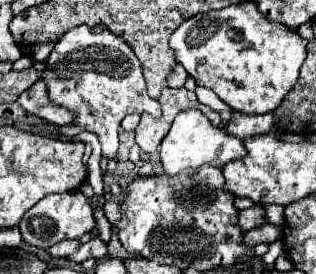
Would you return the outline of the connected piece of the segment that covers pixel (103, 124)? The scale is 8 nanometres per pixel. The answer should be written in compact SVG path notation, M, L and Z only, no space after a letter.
M77 26L69 30L53 46L45 62L45 70L41 72L41 80L45 80L49 100L75 114L73 126L81 126L97 134L105 158L113 158L117 154L119 128L127 114L147 112L151 116L161 116L161 104L147 94L141 62L133 54L131 46L105 26Z

